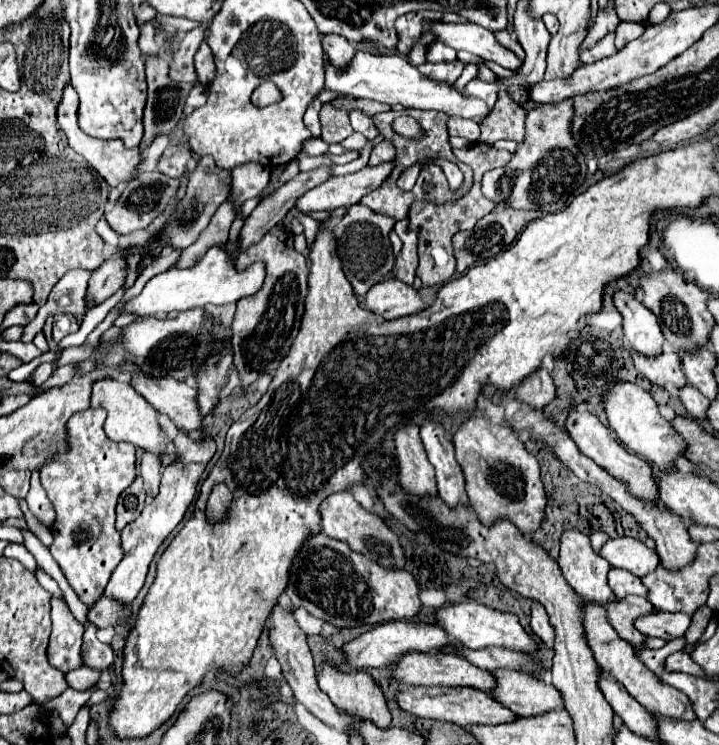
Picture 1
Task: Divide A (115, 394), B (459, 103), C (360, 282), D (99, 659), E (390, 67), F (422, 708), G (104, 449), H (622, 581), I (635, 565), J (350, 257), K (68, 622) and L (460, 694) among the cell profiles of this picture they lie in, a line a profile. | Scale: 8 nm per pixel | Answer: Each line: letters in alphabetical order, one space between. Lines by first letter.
A
B E
C J
D
F L
G
H
I
K

